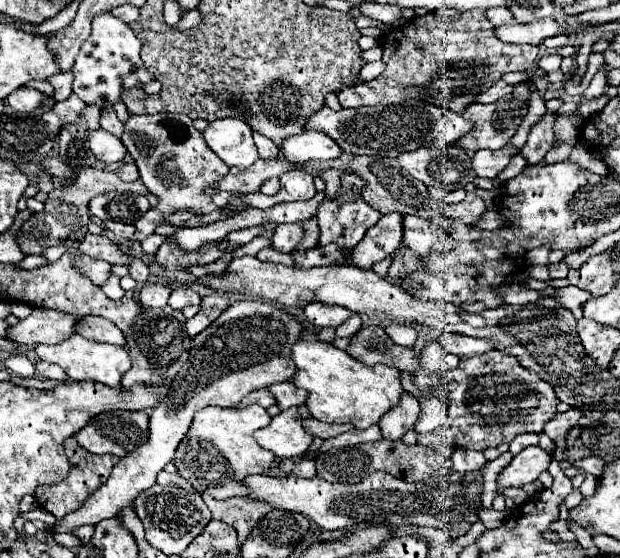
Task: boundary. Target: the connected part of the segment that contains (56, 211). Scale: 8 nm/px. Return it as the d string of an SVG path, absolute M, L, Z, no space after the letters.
M86 167L86 169L78 169L78 177L76 177L76 183L72 183L70 187L56 187L48 193L48 199L44 201L44 211L42 213L32 213L28 221L22 223L20 231L16 233L16 243L20 247L20 251L24 255L44 255L44 251L48 247L54 247L54 245L60 245L68 239L70 233L76 233L76 231L82 231L86 225L88 225L88 201L100 193L106 193L106 191L132 191L132 193L140 193L140 195L146 195L150 205L154 207L156 205L156 197L150 195L144 187L144 183L138 179L134 183L124 183L116 173L110 173L110 171L104 171L104 169L92 169L92 167Z

